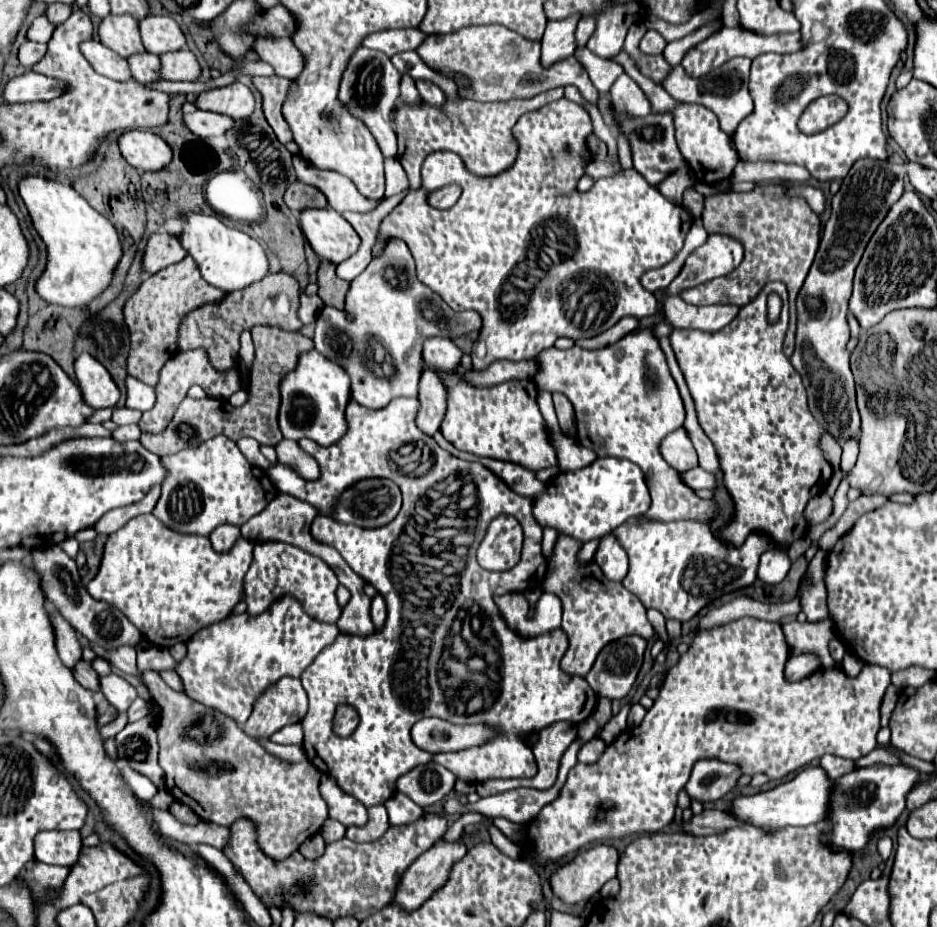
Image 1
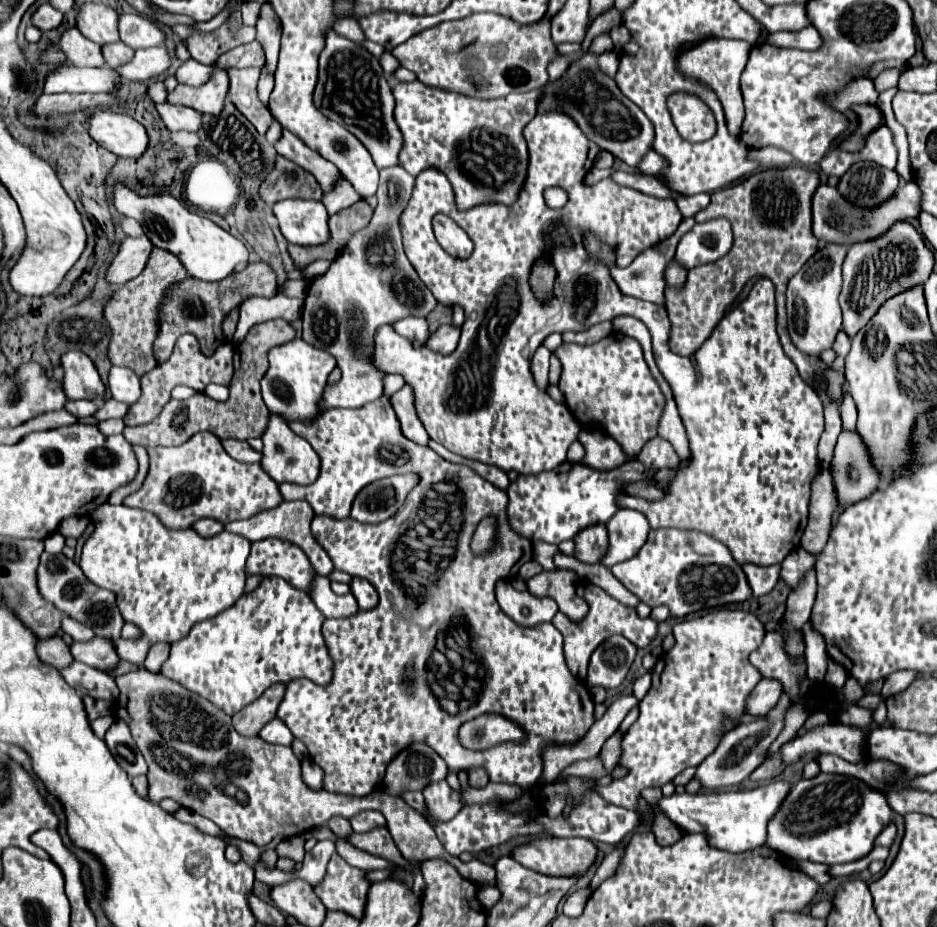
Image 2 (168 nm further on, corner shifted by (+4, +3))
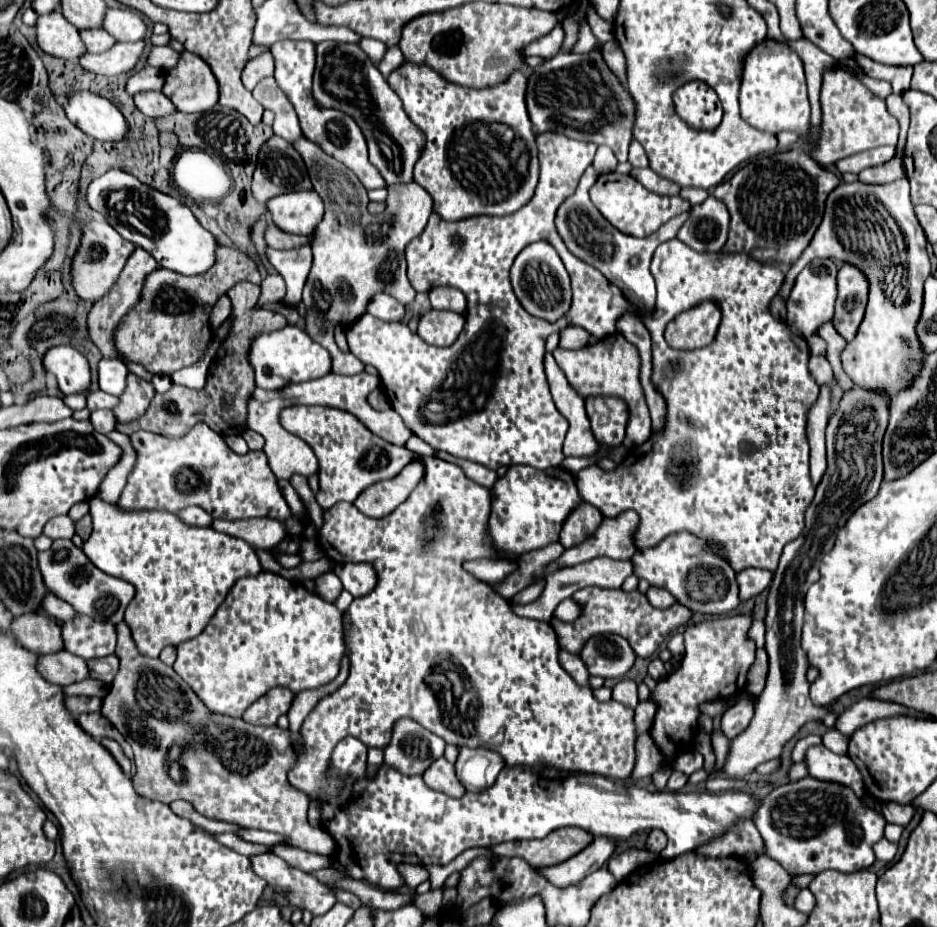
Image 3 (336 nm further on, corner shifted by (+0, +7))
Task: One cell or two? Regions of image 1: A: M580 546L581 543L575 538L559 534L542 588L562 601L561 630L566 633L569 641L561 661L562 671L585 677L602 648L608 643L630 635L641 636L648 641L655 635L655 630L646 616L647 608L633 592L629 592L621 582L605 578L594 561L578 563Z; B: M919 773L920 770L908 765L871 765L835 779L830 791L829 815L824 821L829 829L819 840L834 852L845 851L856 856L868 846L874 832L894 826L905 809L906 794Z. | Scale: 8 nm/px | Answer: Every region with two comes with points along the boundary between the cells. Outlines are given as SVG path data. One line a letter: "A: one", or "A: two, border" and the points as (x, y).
A: one
B: one

